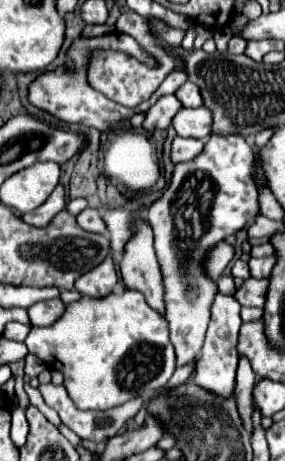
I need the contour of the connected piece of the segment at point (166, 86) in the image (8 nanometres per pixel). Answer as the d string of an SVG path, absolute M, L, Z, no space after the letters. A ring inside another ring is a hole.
M117 31L97 37L97 39L91 39L91 41L87 41L87 39L75 39L73 45L71 45L71 49L67 51L67 57L75 61L75 67L69 69L69 71L63 71L63 73L53 73L53 71L51 71L51 73L43 73L41 77L37 77L37 79L31 83L31 87L29 87L29 101L31 101L35 107L39 107L39 109L49 111L51 115L55 115L55 117L61 119L61 121L79 123L79 125L85 125L85 127L95 127L95 129L99 129L99 131L109 131L111 127L115 127L117 123L129 119L131 115L135 115L135 113L145 113L151 105L155 105L155 101L157 101L159 97L175 93L175 91L187 81L187 75L185 75L183 71L173 71L173 73L159 85L159 89L149 97L149 101L143 101L141 105L137 105L137 107L133 107L133 109L123 107L123 105L119 105L119 103L107 99L107 97L101 95L99 91L95 91L93 87L89 87L86 71L90 62L91 52L96 49L123 51L123 53L133 55L135 59L141 59L141 63L145 63L145 65L151 65L151 67L157 65L157 59L153 59L153 55L145 53L133 37L123 35L123 33L117 33Z

